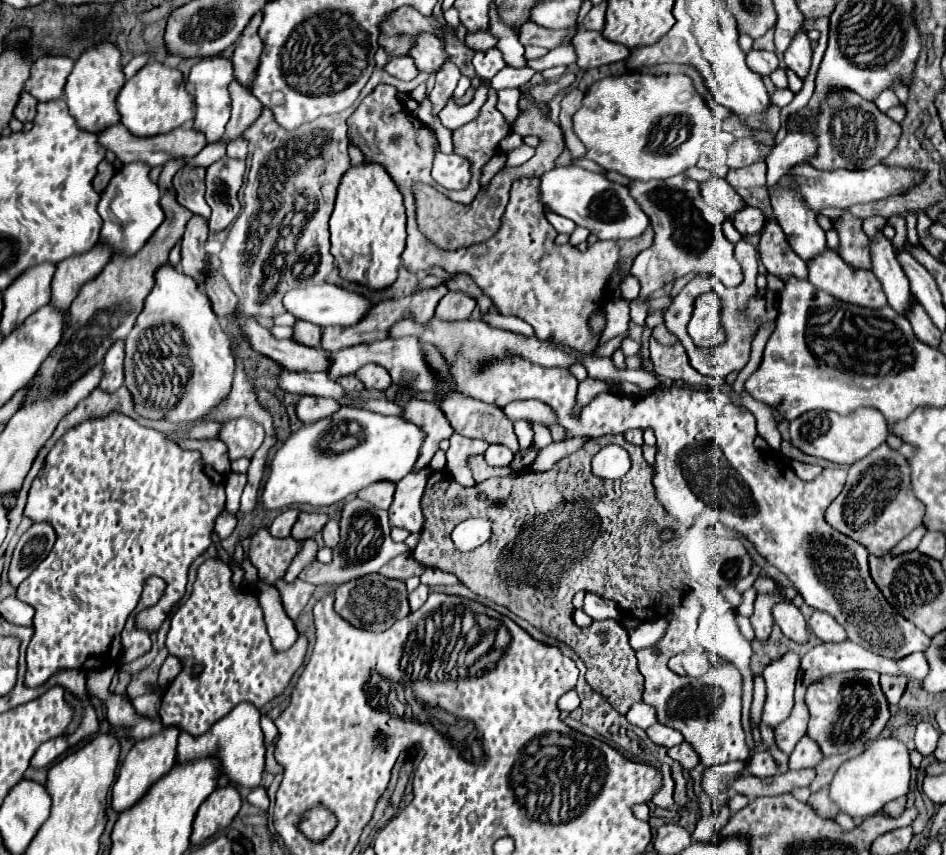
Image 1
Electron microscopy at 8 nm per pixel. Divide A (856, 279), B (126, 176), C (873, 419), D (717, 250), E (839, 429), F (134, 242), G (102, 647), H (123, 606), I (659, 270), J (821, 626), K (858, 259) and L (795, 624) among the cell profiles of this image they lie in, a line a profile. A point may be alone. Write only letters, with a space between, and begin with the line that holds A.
A
B F
C E
D I
G H
J
K
L

